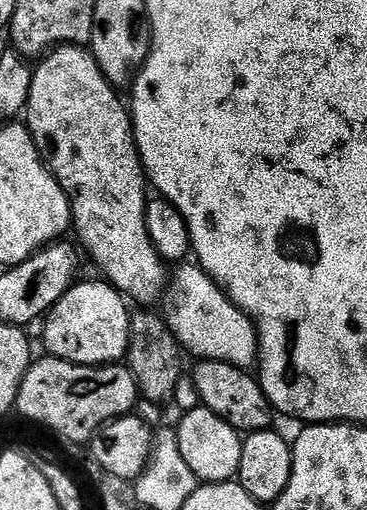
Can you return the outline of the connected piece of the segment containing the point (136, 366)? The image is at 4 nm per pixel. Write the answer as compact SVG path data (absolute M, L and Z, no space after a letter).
M139 308L139 311L136 309L132 313L131 335L125 362L133 372L140 395L146 401L165 404L179 390L179 381L183 378L184 355L162 313L155 311L154 314L153 311L147 309L151 308Z

